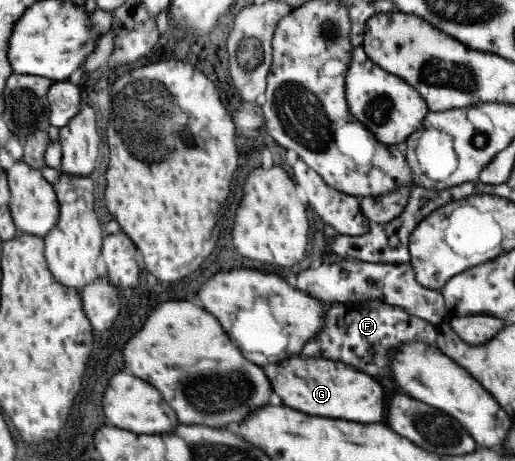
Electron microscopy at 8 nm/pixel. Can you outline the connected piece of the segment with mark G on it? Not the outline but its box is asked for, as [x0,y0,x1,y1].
[271,356,385,424]

